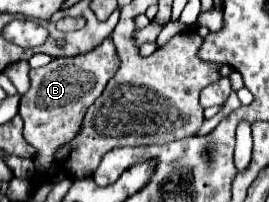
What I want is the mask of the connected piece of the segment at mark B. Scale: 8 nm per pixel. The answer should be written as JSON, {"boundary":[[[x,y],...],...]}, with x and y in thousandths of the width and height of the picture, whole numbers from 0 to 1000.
{"boundary":[[[398,193],[331,262],[286,272],[286,282],[219,282],[219,292],[197,292],[167,332],[115,342],[115,441],[78,480],[71,569],[93,599],[93,658],[86,668],[93,668],[100,708],[115,708],[145,748],[145,777],[123,787],[130,817],[138,817],[138,847],[175,847],[204,797],[197,787],[204,738],[219,738],[219,718],[242,718],[249,698],[264,698],[279,678],[279,658],[301,629],[301,599],[309,599],[309,569],[316,569],[323,530],[346,520],[346,500],[383,460],[383,441],[390,441],[405,381],[428,361],[435,322],[442,322],[442,292],[435,292],[420,203]]]}

